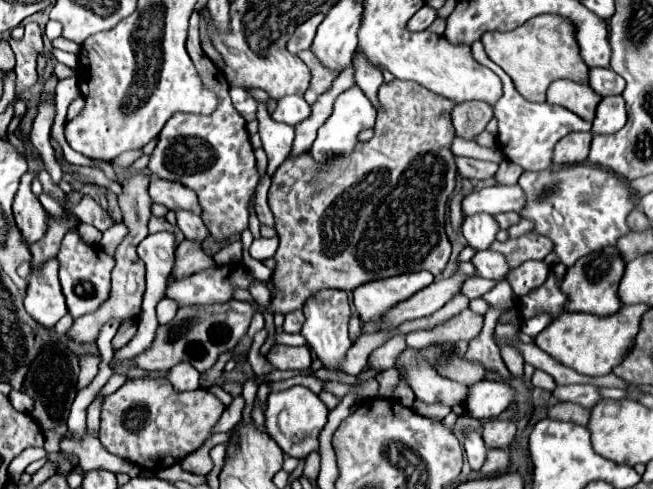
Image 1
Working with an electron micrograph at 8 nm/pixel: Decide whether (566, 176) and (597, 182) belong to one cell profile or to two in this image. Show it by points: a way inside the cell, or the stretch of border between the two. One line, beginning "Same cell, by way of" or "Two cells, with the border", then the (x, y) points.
Same cell, by way of (592, 171)

